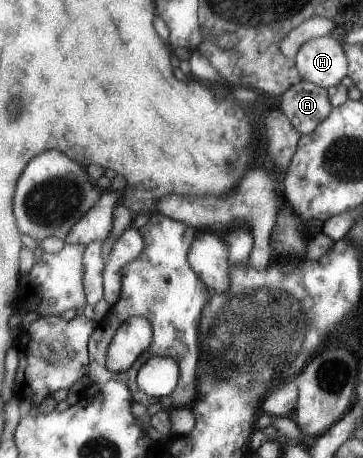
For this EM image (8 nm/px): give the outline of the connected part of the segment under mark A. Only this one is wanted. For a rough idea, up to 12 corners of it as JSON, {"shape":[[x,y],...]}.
{"shape":[[304,79],[280,105],[300,135],[334,109],[327,89]]}

